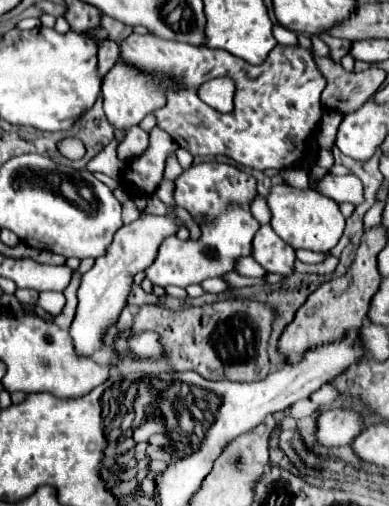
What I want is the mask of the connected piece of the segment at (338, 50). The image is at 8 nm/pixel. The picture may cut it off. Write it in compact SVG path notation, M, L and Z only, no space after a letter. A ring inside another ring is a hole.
M320 35L320 37L328 43L328 47L330 47L330 57L332 57L334 61L340 61L344 55L350 53L352 41L348 41L348 39L334 39L334 37L330 37L330 35Z

